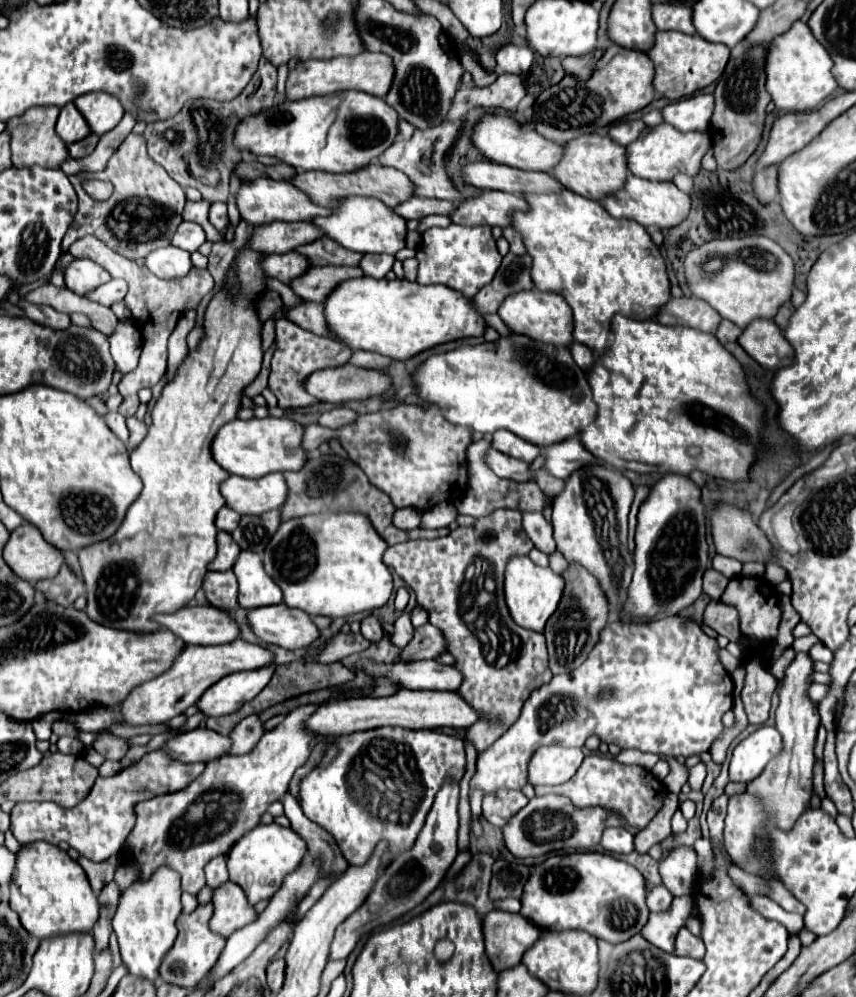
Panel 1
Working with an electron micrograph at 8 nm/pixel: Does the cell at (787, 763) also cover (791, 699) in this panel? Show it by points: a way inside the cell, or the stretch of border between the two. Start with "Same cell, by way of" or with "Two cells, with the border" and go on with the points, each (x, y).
Same cell, by way of (789, 730)

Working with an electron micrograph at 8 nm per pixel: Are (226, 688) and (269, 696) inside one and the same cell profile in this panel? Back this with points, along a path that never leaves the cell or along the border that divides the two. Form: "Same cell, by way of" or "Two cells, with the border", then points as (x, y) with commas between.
Two cells, with the border (208, 717), (222, 717), (223, 715), (234, 713), (246, 702), (257, 697), (273, 678), (275, 666)

